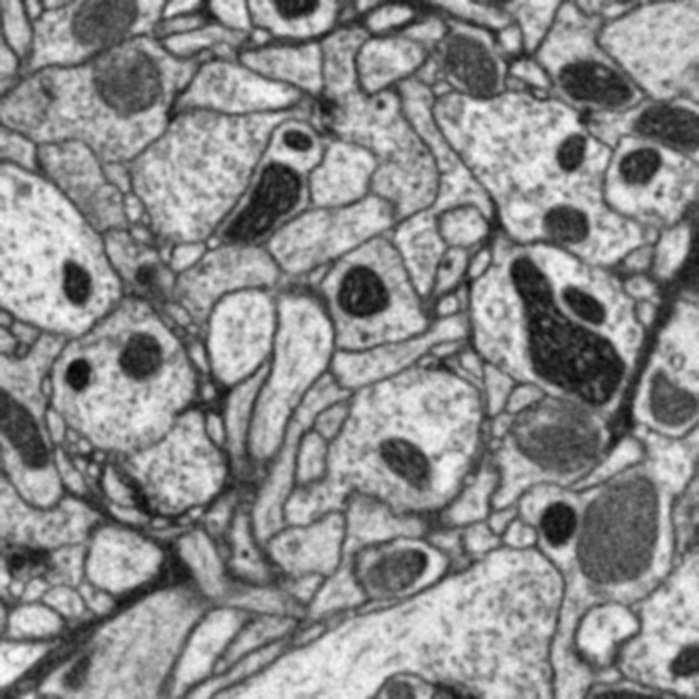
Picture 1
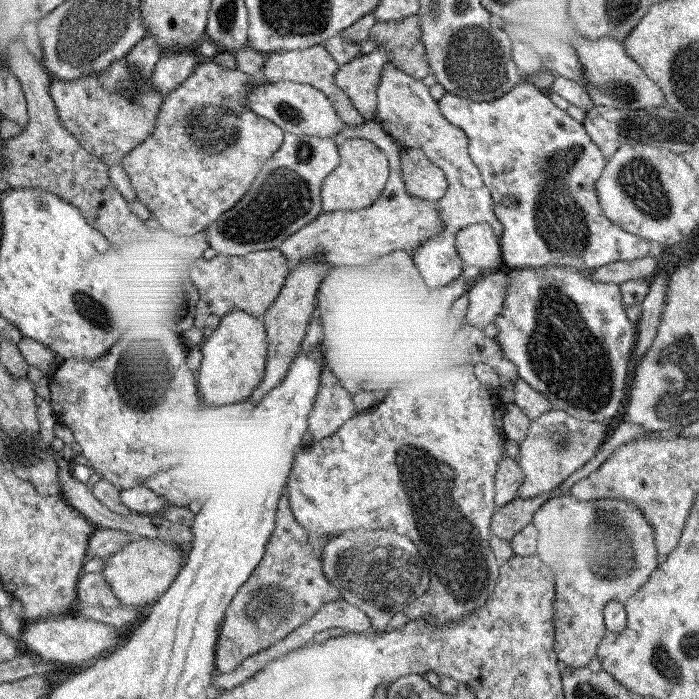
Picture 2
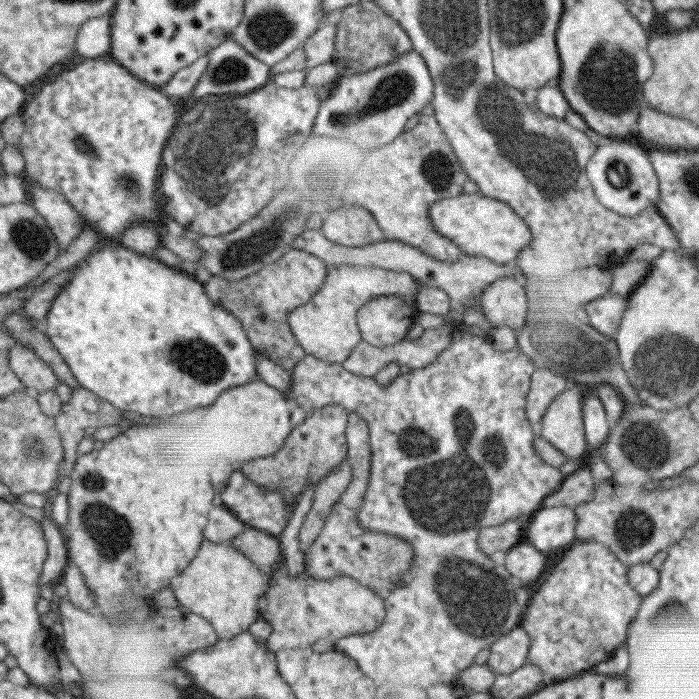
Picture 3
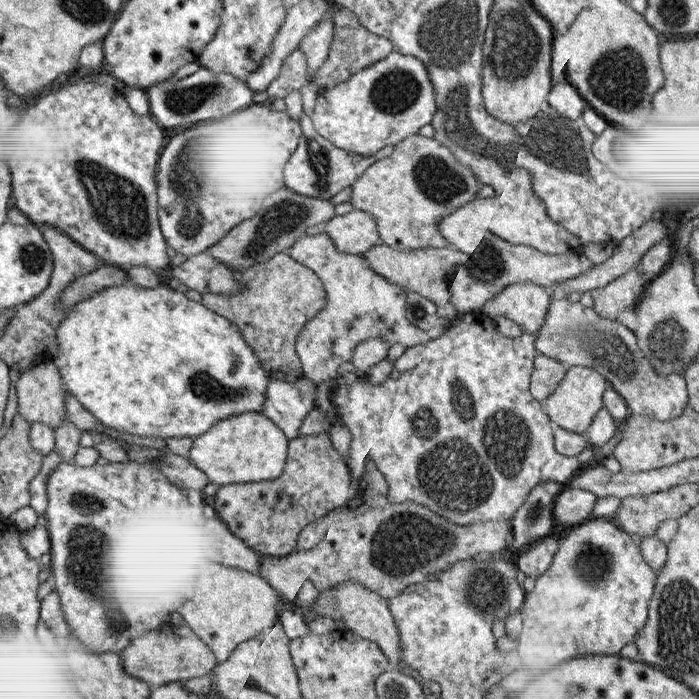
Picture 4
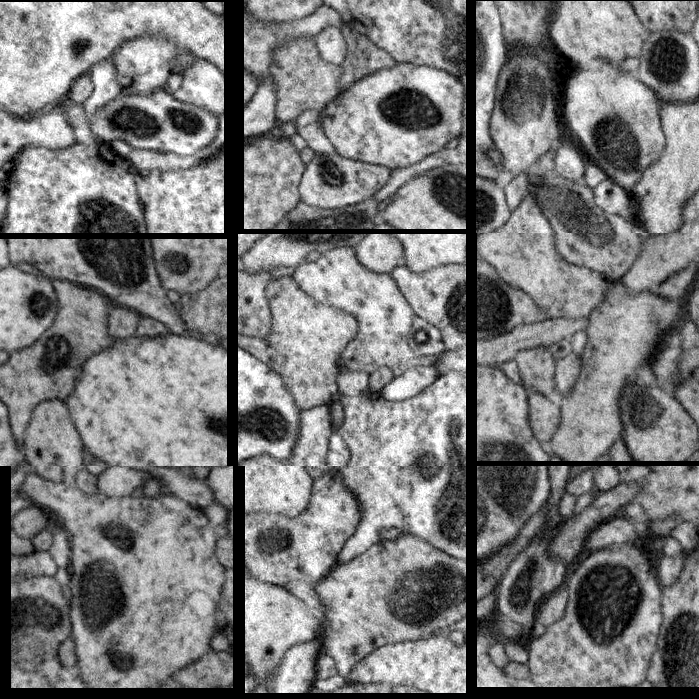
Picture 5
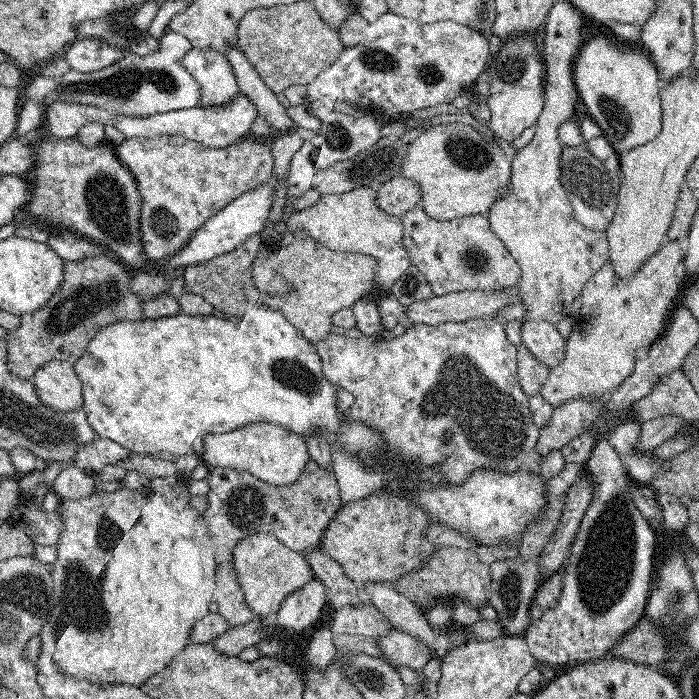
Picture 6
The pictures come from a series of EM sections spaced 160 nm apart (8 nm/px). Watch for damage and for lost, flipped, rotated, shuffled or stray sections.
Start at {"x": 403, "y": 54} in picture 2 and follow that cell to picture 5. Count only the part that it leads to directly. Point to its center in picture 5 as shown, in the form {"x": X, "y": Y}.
{"x": 363, "y": 57}

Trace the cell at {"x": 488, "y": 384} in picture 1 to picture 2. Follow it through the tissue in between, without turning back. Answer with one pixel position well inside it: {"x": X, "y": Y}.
{"x": 469, "y": 346}

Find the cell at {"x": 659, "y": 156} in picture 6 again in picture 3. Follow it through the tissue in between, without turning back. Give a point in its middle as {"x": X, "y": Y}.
{"x": 696, "y": 73}

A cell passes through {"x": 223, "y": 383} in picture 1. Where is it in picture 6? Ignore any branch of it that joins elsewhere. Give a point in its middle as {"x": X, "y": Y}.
{"x": 274, "y": 456}

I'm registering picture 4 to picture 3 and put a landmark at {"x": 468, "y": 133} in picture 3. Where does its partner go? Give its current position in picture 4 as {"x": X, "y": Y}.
{"x": 461, "y": 147}

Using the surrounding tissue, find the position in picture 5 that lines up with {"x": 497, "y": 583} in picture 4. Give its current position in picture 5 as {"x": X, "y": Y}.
{"x": 505, "y": 621}

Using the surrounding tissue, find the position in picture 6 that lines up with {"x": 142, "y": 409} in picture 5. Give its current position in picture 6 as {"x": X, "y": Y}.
{"x": 141, "y": 373}

